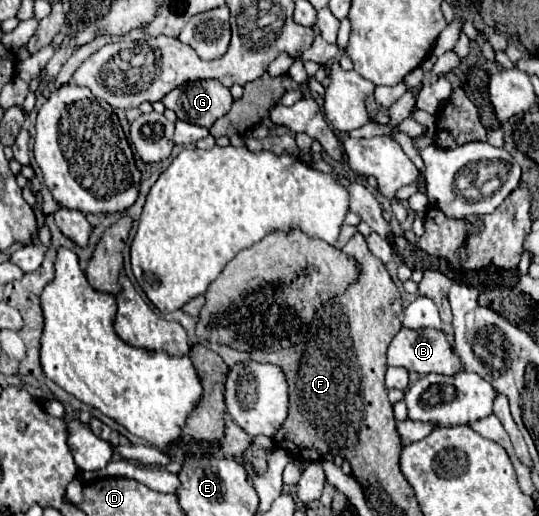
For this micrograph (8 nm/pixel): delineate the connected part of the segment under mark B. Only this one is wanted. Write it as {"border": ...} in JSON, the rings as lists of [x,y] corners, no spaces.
{"border":[[[402,328],[394,340],[388,346],[388,366],[402,366],[408,372],[418,372],[418,374],[446,374],[446,376],[456,376],[464,372],[464,362],[454,350],[454,340],[436,328],[428,330],[412,330],[412,328]]]}

